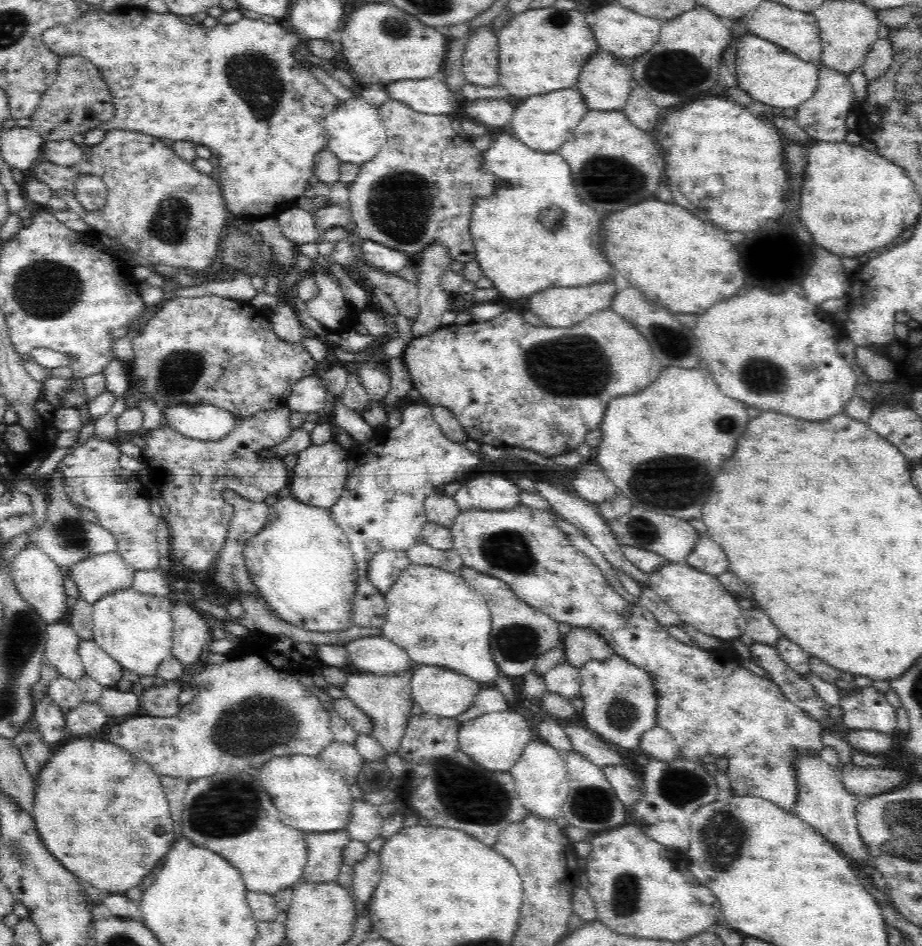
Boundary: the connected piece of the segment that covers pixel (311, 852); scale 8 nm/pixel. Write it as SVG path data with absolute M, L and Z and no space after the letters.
M346 830L322 833L307 833L307 864L302 881L312 883L336 882L339 870L343 866L342 852L350 842Z

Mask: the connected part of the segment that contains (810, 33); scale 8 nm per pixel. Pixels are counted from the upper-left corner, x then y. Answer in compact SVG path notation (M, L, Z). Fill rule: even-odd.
M762 2L760 6L749 11L742 20L748 26L749 33L770 40L773 44L794 53L800 60L819 63L822 52L821 36L813 13L798 11L774 2Z

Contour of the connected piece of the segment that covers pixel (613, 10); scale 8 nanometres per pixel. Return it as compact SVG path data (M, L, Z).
M608 4L602 6L596 12L596 24L592 26L592 32L596 36L598 46L604 52L610 52L616 60L626 65L630 64L632 59L648 53L654 44L659 40L659 34L665 21L647 16L640 16L634 10L622 8L618 4Z

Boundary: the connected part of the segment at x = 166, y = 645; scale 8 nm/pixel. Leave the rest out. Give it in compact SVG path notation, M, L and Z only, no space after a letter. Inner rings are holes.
M132 587L110 592L93 604L93 640L123 668L141 677L155 677L156 669L170 659L173 647L174 619L172 619L172 596L156 596L134 590Z

